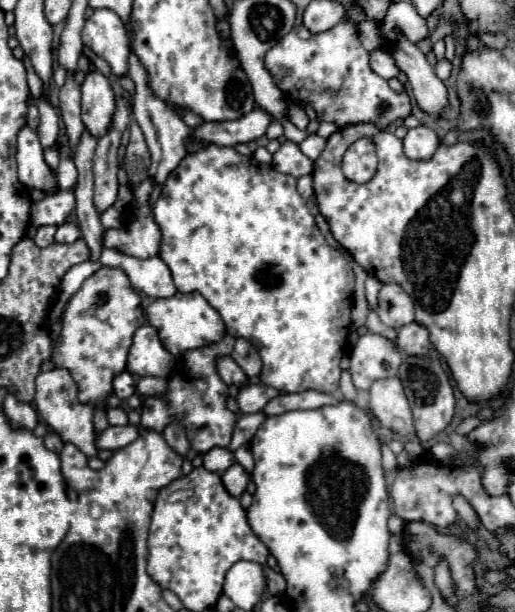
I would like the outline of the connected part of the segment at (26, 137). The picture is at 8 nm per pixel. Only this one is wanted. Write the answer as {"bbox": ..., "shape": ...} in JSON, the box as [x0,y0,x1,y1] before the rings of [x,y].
{"bbox":[17,127,57,193],"shape":[[[21,127],[17,133],[17,173],[25,187],[45,189],[53,193],[57,189],[57,177],[43,161],[43,149],[39,137],[31,127]]]}

